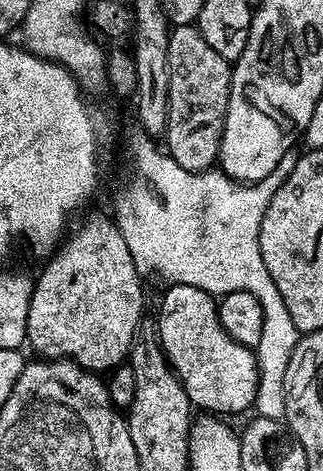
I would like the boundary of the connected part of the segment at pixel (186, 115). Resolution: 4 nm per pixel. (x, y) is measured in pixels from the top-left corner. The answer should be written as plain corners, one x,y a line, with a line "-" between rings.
180,25
170,32
170,44
168,45
168,121
166,122
166,134
164,147
176,165
184,165
189,171
209,171
218,163
218,150
222,140
222,125
228,109
228,97
230,96
231,60
220,57
208,41
194,25

